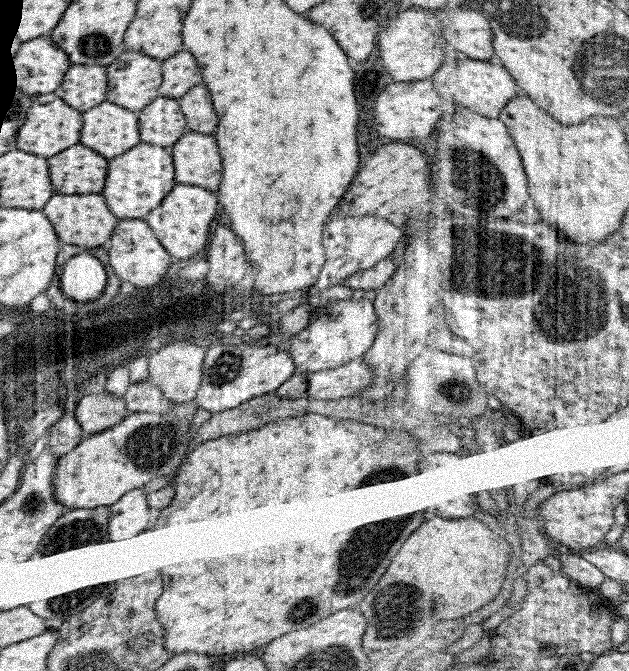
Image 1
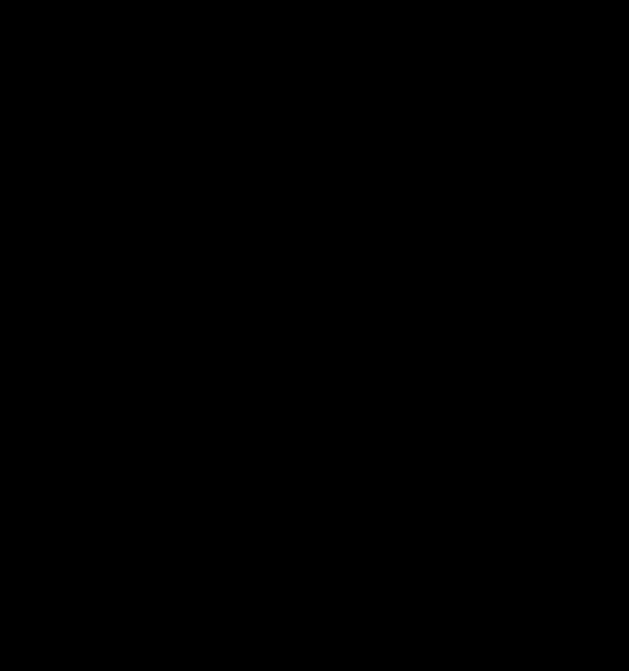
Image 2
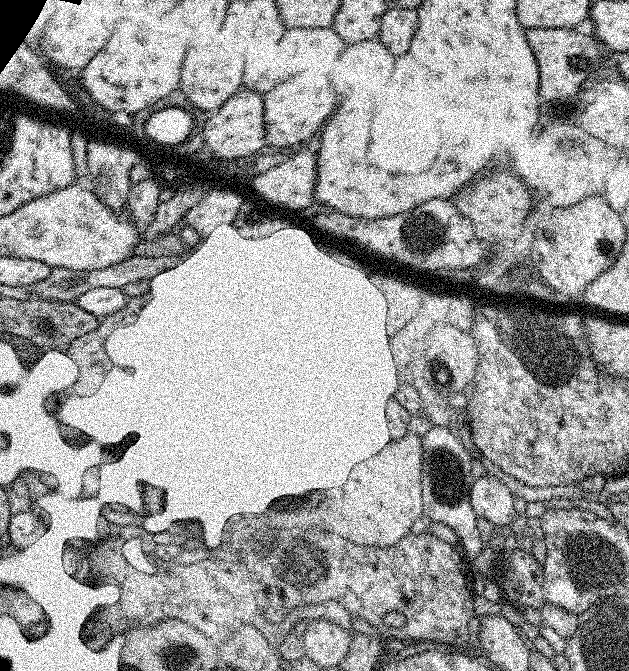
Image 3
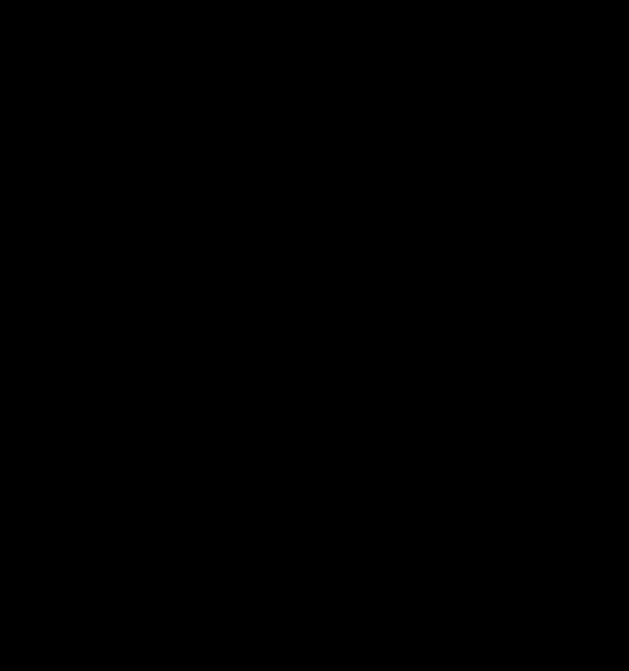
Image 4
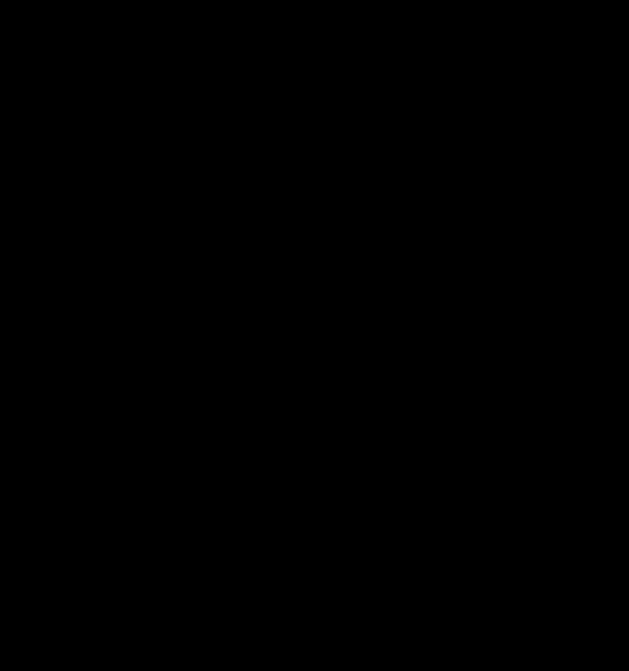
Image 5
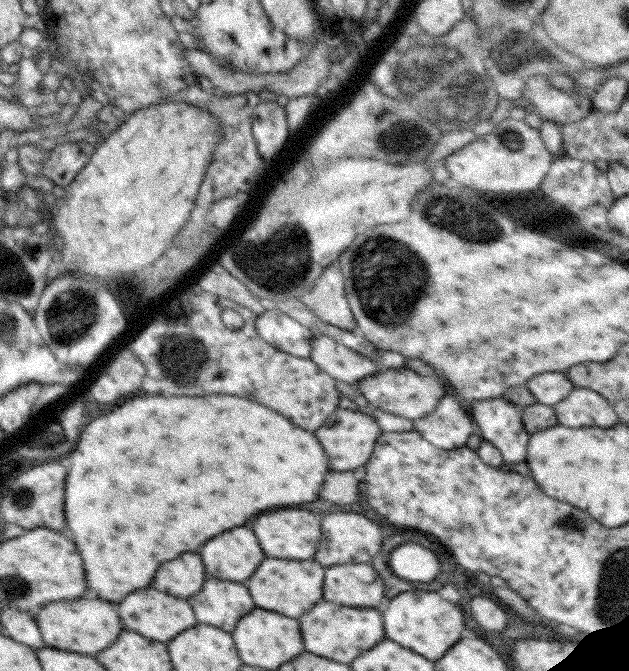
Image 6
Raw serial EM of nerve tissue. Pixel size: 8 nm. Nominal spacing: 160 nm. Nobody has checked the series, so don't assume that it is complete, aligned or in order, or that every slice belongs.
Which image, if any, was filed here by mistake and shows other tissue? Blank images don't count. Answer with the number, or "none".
none

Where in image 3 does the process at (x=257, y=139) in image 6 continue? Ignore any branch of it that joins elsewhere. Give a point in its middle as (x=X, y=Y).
(x=493, y=500)

